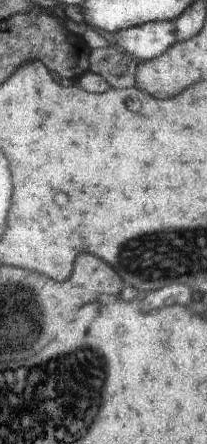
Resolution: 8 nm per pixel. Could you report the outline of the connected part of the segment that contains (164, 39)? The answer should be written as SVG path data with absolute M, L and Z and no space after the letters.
M174 20L148 22L142 27L128 28L115 34L117 48L138 62L164 54L179 38Z

